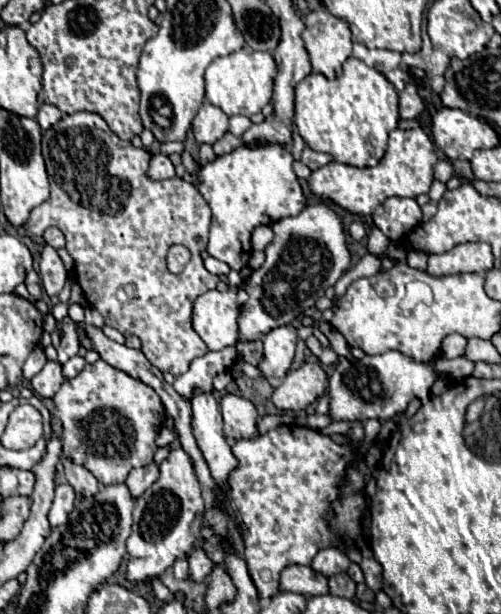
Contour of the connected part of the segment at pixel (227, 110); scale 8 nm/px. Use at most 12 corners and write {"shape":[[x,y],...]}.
{"shape":[[270,52],[216,58],[206,100],[226,116],[258,114],[272,98]]}

